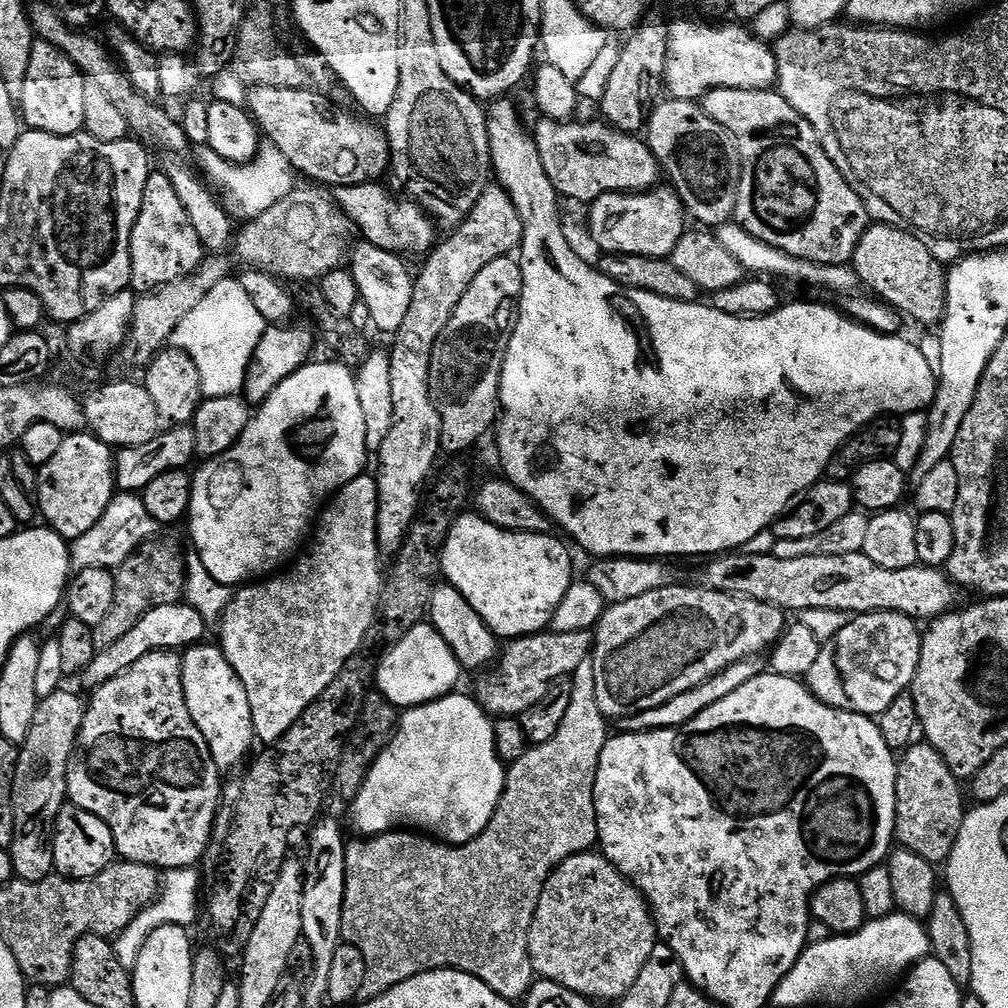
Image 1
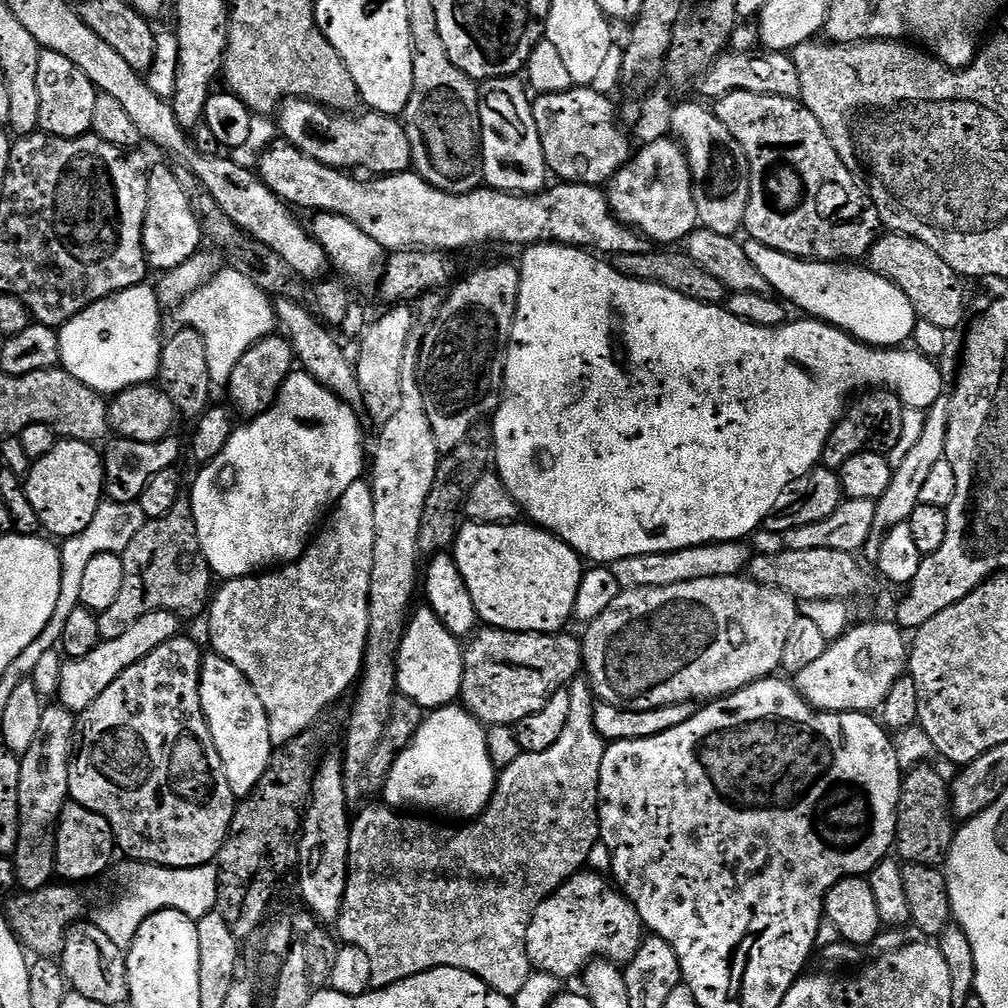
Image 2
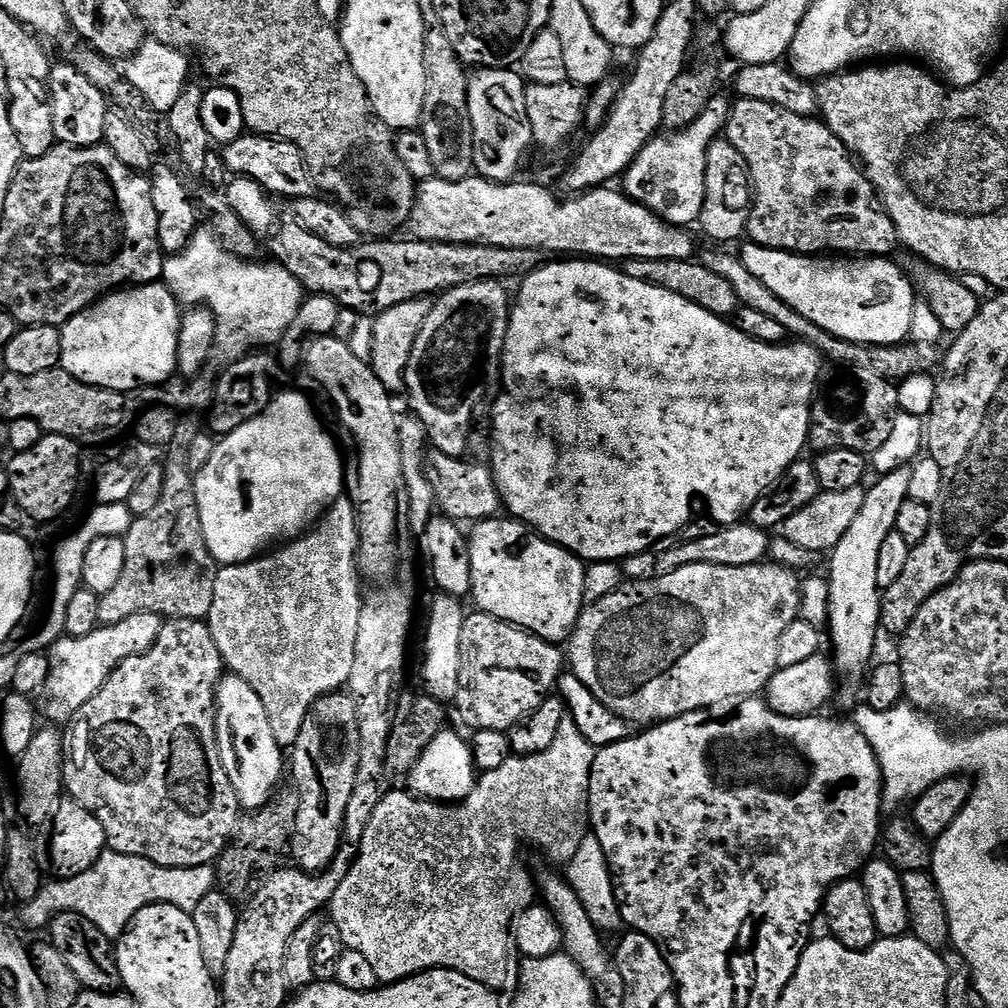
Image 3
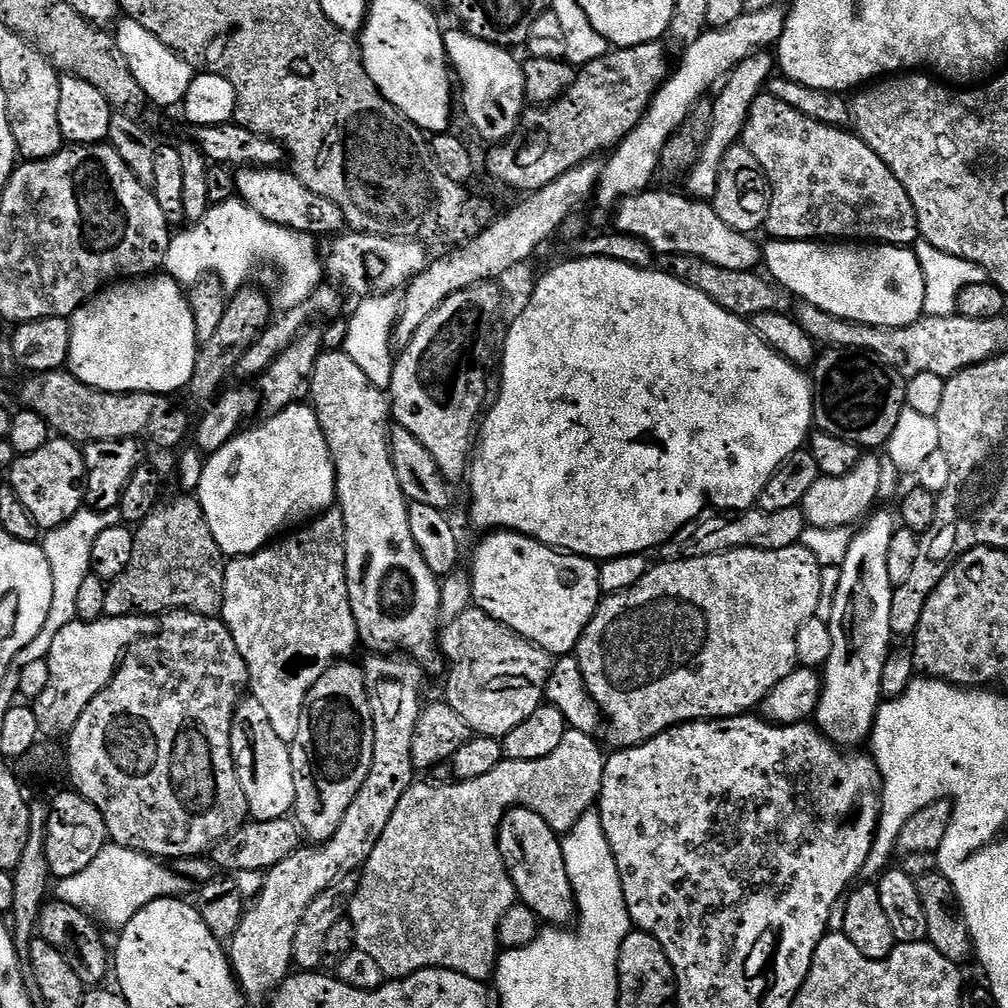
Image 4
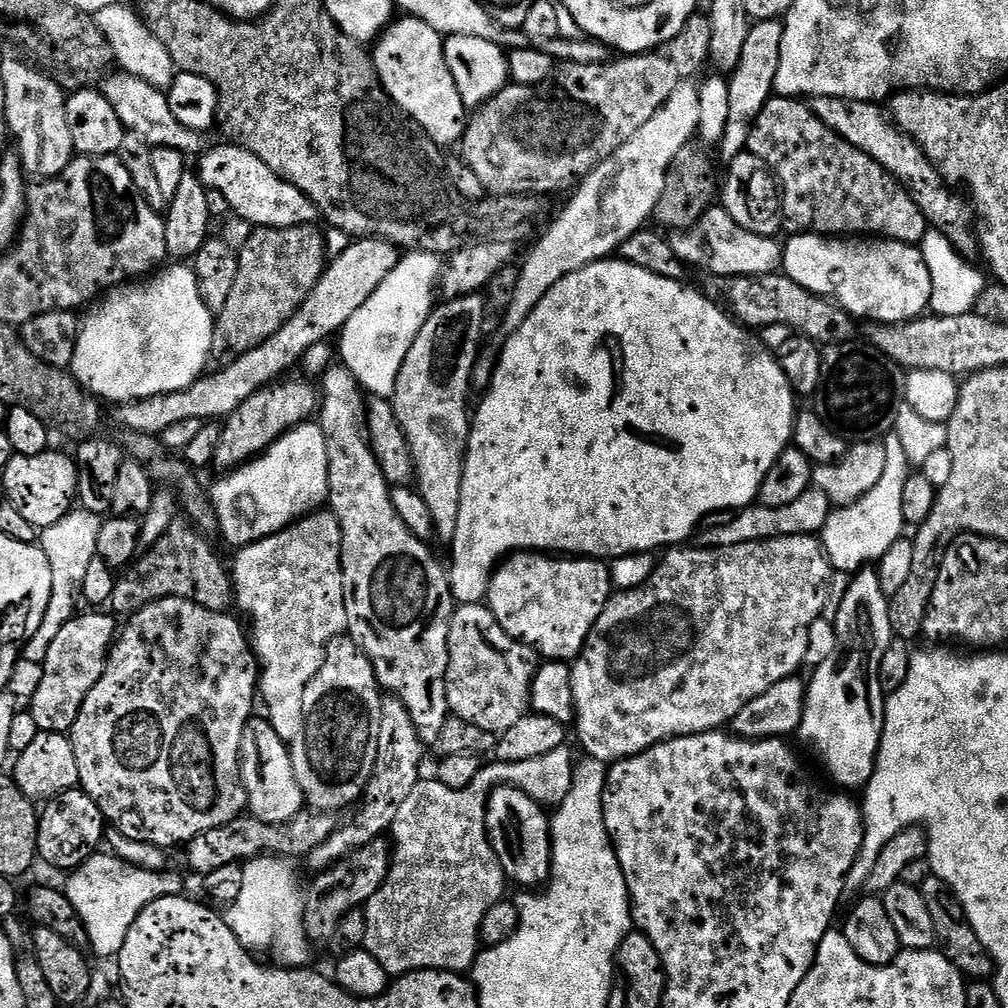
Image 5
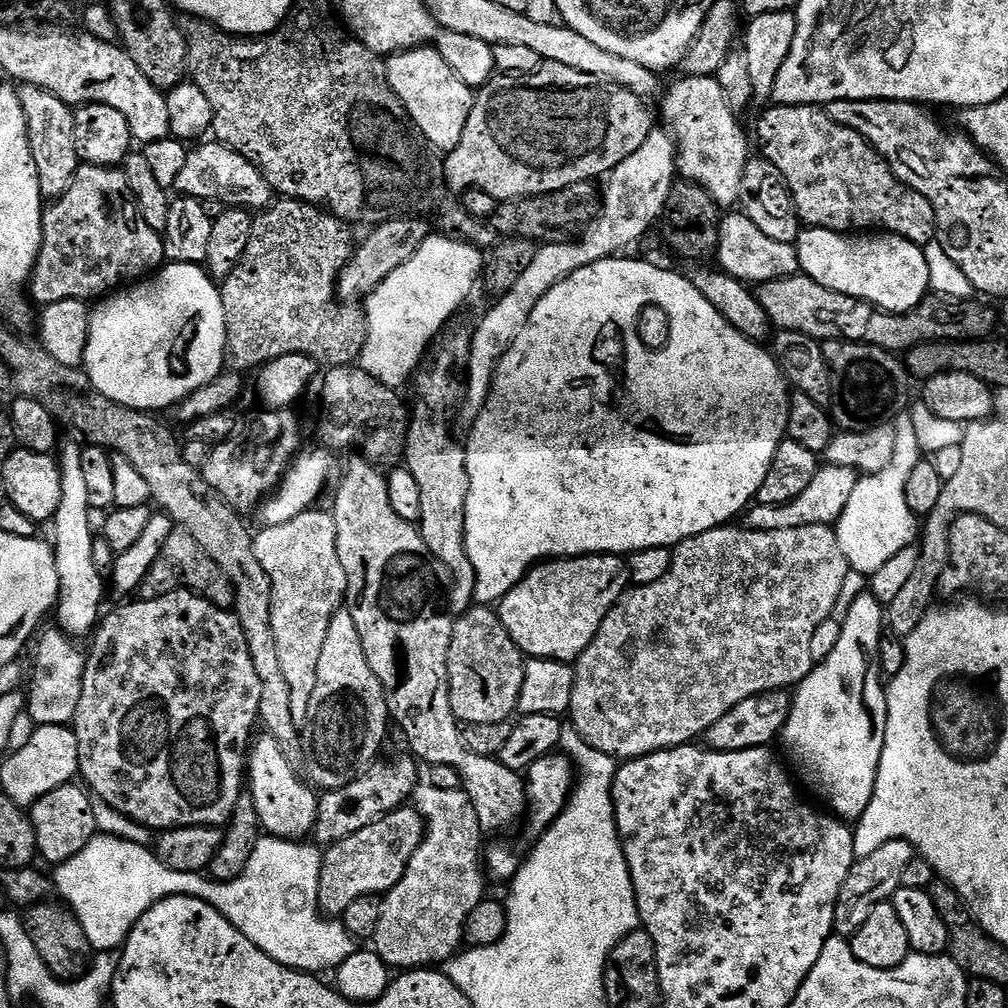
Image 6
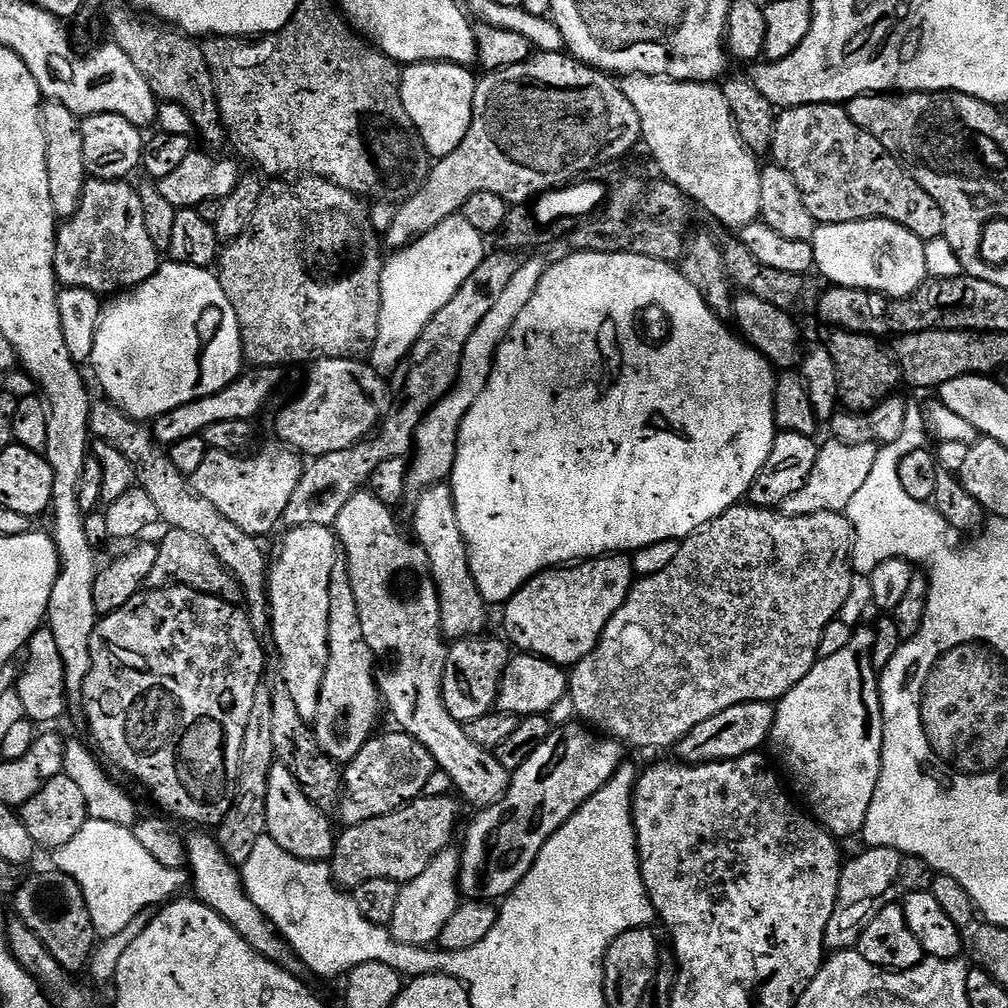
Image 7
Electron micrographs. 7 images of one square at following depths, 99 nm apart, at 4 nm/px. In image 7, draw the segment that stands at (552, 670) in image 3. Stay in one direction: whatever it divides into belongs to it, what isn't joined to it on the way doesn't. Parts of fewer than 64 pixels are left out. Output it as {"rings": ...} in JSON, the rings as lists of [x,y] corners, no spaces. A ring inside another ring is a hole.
{"rings":[[[488,634],[457,640],[447,649],[444,658],[442,698],[448,713],[466,725],[474,718],[482,718],[496,708],[500,693],[500,679],[510,659],[510,648],[503,639],[491,640]]]}

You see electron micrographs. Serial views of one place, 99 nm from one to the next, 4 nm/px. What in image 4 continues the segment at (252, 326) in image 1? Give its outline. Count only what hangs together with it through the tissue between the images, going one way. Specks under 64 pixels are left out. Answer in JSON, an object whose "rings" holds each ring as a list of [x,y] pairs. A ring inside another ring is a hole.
{"rings":[[[233,198],[221,204],[211,205],[208,213],[198,222],[186,227],[185,232],[176,232],[172,237],[170,246],[166,250],[163,271],[177,280],[182,286],[191,286],[198,282],[198,278],[215,274],[220,277],[225,289],[235,294],[249,283],[252,271],[259,260],[269,260],[272,264],[280,264],[280,293],[276,300],[281,309],[297,308],[299,304],[305,304],[309,298],[321,287],[326,276],[326,268],[322,263],[322,256],[316,253],[317,237],[309,236],[303,232],[294,232],[290,228],[283,228],[258,214],[243,200]]]}

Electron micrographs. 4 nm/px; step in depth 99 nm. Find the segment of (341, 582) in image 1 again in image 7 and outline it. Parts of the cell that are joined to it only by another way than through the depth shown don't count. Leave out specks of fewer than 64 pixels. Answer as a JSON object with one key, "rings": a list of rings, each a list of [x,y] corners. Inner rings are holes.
{"rings":[[[302,526],[283,533],[280,553],[268,573],[270,640],[280,651],[284,667],[282,683],[294,698],[294,707],[306,722],[315,721],[322,678],[328,665],[328,619],[330,618],[330,574],[338,559],[338,541],[332,528]]]}

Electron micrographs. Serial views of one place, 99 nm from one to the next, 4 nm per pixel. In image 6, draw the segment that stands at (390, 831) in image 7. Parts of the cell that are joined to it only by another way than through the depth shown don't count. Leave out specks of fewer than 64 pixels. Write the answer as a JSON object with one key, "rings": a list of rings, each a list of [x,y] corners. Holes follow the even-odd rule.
{"rings":[[[405,806],[387,812],[370,826],[358,830],[358,834],[350,834],[350,838],[331,845],[323,853],[324,861],[318,878],[321,913],[329,918],[340,918],[354,898],[387,894],[400,881],[414,850],[418,850],[424,840],[425,827],[415,807]]]}

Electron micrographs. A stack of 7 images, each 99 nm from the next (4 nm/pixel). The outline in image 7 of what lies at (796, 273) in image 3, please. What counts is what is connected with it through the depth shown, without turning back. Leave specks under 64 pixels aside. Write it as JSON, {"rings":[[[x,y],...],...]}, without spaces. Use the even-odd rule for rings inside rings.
{"rings":[[[863,220],[845,224],[821,224],[811,238],[816,259],[815,271],[821,272],[832,286],[842,288],[864,288],[884,298],[912,296],[926,282],[925,241],[919,240],[910,230],[895,224],[893,220]]]}

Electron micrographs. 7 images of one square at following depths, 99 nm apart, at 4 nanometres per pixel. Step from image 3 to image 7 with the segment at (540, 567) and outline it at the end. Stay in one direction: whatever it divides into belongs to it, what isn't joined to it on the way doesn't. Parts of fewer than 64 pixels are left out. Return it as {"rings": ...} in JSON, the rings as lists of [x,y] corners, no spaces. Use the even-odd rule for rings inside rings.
{"rings":[[[609,554],[594,560],[585,560],[575,566],[549,568],[547,572],[540,572],[534,579],[521,584],[520,589],[503,605],[503,635],[507,643],[521,653],[540,656],[552,664],[575,666],[582,658],[586,658],[586,654],[596,649],[610,618],[614,618],[622,602],[626,602],[633,583],[632,562],[624,554]]]}

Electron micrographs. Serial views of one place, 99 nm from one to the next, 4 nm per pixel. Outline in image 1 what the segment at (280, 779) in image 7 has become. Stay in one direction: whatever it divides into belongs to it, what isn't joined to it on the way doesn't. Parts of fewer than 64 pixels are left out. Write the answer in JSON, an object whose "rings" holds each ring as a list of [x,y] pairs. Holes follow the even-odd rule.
{"rings":[[[201,642],[185,651],[182,656],[182,690],[186,694],[186,706],[190,710],[190,718],[194,718],[194,726],[202,730],[202,738],[206,738],[206,746],[210,746],[210,754],[221,770],[236,768],[244,759],[249,759],[248,751],[257,743],[254,730],[254,718],[250,710],[250,698],[246,698],[246,686],[234,674],[234,666],[224,657],[224,652],[215,643]]]}

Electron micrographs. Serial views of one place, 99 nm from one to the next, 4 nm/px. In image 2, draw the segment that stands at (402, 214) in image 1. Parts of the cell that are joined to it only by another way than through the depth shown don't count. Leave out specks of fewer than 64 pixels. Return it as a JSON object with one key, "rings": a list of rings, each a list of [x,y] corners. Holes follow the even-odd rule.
{"rings":[[[279,143],[266,149],[260,156],[258,175],[265,186],[274,190],[277,198],[293,209],[312,208],[316,212],[329,212],[342,218],[350,218],[350,222],[354,222],[358,230],[370,234],[370,238],[374,238],[374,242],[381,244],[389,253],[427,250],[456,254],[459,248],[468,248],[471,244],[488,244],[491,240],[501,240],[504,244],[524,244],[523,246],[555,242],[567,244],[570,248],[591,250],[596,254],[638,254],[649,251],[650,248],[649,241],[635,228],[623,224],[612,213],[605,189],[600,186],[556,182],[539,194],[500,192],[496,188],[481,186],[474,192],[455,196],[430,186],[430,182],[426,182],[414,170],[366,178],[368,180],[355,180],[352,177],[355,175],[323,165],[292,144]]]}

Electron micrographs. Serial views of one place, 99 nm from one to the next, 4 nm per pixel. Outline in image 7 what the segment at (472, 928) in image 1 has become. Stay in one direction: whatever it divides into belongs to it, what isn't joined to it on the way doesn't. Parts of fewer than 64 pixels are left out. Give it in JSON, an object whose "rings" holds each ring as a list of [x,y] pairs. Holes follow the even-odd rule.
{"rings":[[[449,846],[438,853],[434,862],[418,874],[409,884],[400,889],[398,906],[394,906],[394,918],[390,925],[392,939],[397,944],[414,944],[417,946],[432,946],[437,943],[450,918],[459,910],[462,903],[462,893],[458,883],[460,875],[460,854],[455,847]]]}

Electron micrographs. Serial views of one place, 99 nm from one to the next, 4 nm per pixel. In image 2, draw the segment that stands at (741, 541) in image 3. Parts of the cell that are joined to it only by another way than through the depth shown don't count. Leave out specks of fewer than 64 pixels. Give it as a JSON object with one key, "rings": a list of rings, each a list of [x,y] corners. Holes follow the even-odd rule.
{"rings":[[[727,540],[721,544],[690,546],[677,552],[638,554],[630,558],[618,558],[610,567],[614,578],[620,583],[621,589],[674,586],[674,582],[690,582],[694,578],[739,576],[747,569],[753,555],[753,549],[747,543],[738,540]]]}

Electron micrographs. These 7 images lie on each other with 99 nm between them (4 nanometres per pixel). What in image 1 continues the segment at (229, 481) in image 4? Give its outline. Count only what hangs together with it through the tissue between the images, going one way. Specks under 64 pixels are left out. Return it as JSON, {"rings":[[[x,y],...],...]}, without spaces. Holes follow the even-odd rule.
{"rings":[[[309,362],[294,374],[290,374],[290,378],[286,378],[286,382],[282,382],[282,386],[278,386],[278,390],[274,390],[274,394],[270,394],[270,398],[266,398],[266,402],[255,409],[252,421],[246,426],[242,438],[238,438],[238,442],[233,448],[226,450],[226,454],[222,454],[218,458],[203,461],[199,465],[201,468],[192,476],[192,501],[188,507],[186,524],[192,527],[192,540],[196,543],[195,551],[198,553],[200,561],[220,584],[240,586],[261,574],[275,573],[277,571],[276,563],[279,560],[284,560],[287,556],[292,555],[295,557],[301,551],[302,545],[305,543],[318,513],[325,507],[326,501],[335,496],[340,489],[346,487],[354,478],[365,475],[364,463],[370,459],[370,453],[366,446],[366,422],[362,418],[362,402],[358,399],[358,386],[353,369],[339,362],[316,363]]]}

